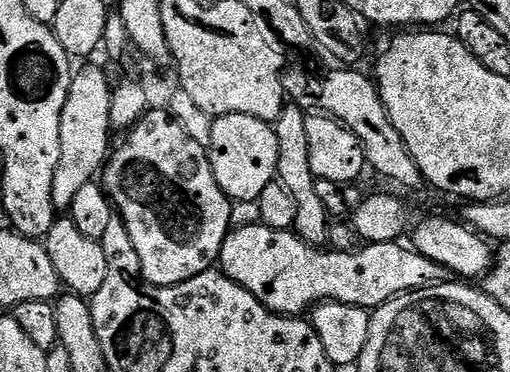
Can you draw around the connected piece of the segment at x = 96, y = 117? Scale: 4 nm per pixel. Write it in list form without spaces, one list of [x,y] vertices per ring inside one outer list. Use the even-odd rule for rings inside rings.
[[[84,68],[73,75],[70,94],[66,94],[66,106],[62,106],[60,141],[62,155],[58,158],[58,170],[54,170],[54,206],[57,213],[69,211],[82,186],[93,183],[108,163],[110,147],[108,136],[113,135],[110,122],[110,102],[113,85],[100,68]]]

